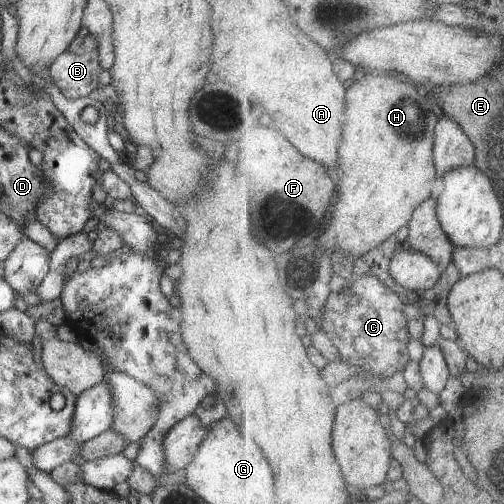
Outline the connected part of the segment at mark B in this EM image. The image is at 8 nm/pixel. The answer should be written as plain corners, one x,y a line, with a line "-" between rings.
88,33
84,37
77,36
70,46
59,54
49,66
49,76
60,92
71,99
88,97
92,90
98,90
98,75
103,71
98,62
99,42
97,36

